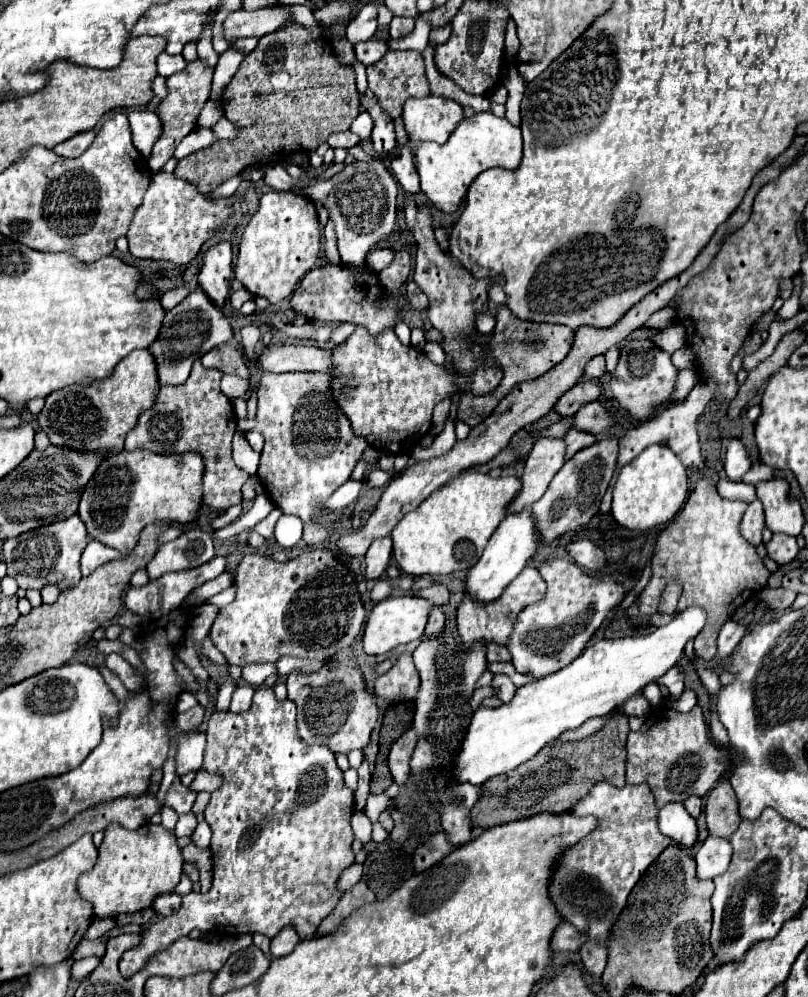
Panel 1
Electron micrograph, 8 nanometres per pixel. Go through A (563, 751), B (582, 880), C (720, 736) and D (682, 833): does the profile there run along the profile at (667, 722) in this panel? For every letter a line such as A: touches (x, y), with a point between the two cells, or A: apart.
A: touches (625, 757)
B: touches (649, 789)
C: touches (713, 738)
D: touches (670, 803)

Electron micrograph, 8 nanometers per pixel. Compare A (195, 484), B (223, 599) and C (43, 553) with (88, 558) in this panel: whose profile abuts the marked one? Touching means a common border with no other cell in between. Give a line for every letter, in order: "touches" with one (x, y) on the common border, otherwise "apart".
A: touches (107, 545)
B: apart
C: touches (80, 558)

